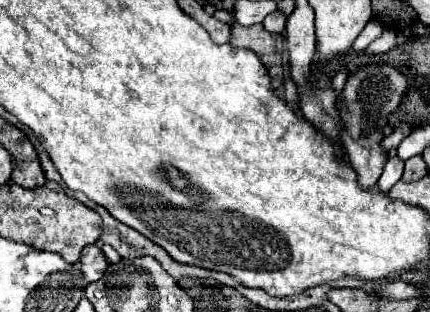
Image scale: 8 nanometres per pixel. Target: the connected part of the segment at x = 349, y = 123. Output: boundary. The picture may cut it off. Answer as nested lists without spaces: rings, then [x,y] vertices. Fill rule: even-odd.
[[[370,64],[368,68],[358,70],[356,74],[352,74],[344,86],[342,92],[342,100],[346,110],[340,114],[344,120],[344,132],[342,132],[342,142],[350,160],[350,166],[356,170],[360,186],[362,188],[372,188],[376,186],[384,162],[386,162],[386,152],[380,150],[380,140],[382,140],[382,126],[386,124],[388,114],[392,114],[398,104],[400,98],[406,90],[406,76],[396,72],[392,66],[386,64]]]

